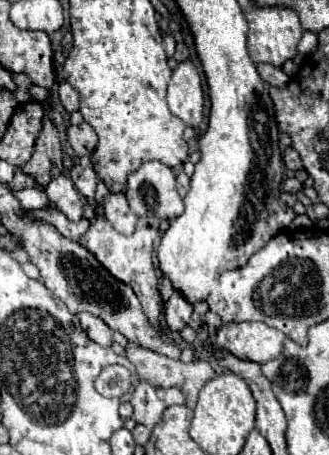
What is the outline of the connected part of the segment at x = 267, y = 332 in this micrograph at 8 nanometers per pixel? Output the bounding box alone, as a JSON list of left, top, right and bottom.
[216,323,286,363]

